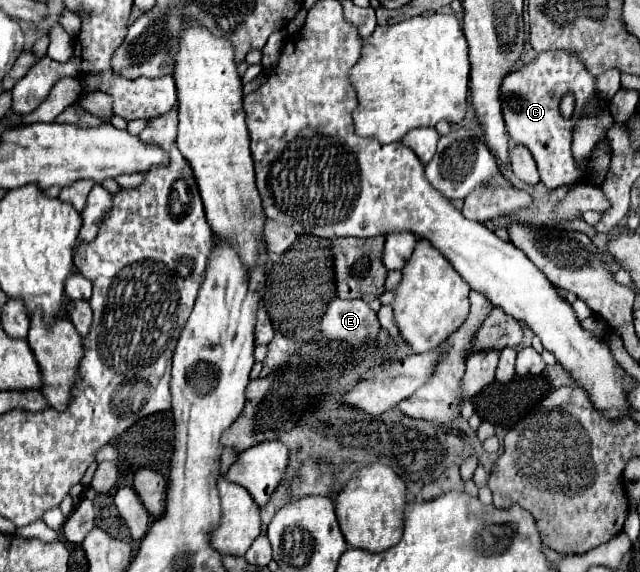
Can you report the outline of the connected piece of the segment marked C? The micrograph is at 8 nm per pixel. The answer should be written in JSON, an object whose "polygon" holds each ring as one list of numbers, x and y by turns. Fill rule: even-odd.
{"polygon":[[542,52,520,68,506,76,502,84,502,114,514,144,522,144,532,152,536,160,540,180,548,188,572,186,576,182,586,182,592,176,590,164,578,166,572,156,572,136,574,128,584,118,598,118,602,114,602,102,606,98,598,92,596,76,586,68,584,60,576,52],[564,96,574,96,574,112,570,118,560,114,560,102]]}

